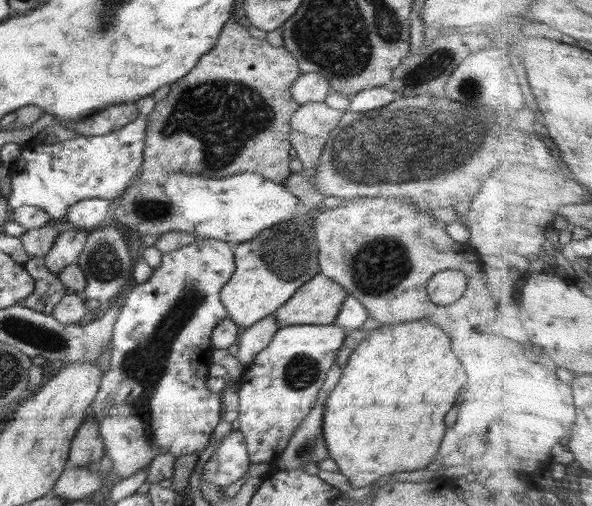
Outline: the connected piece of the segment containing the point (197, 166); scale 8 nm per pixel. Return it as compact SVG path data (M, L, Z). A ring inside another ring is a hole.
M244 21L225 22L213 48L201 56L197 67L185 79L171 83L169 95L157 101L155 109L149 113L138 177L151 184L161 184L171 171L181 170L211 179L251 172L275 183L284 183L291 175L290 121L300 106L293 99L290 87L301 71L293 55L283 49L274 47L263 38L251 36Z

